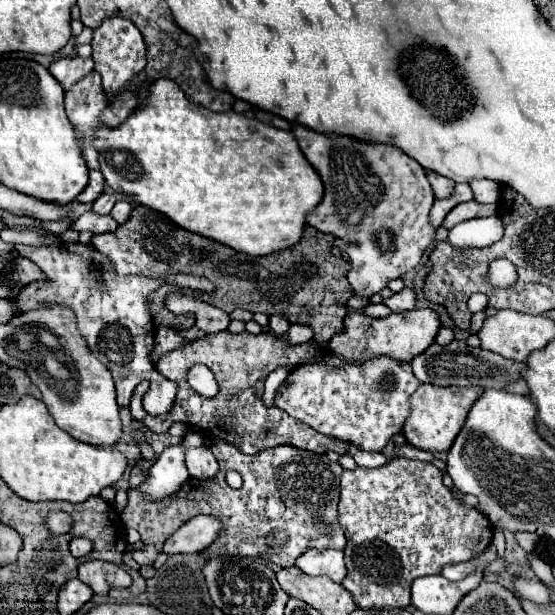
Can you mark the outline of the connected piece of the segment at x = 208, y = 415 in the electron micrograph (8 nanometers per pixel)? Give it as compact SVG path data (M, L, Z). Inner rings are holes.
M221 331L221 333L205 335L187 345L181 345L179 349L165 353L157 361L155 369L167 379L179 383L179 393L177 393L177 411L169 411L167 415L161 415L161 417L151 417L147 415L147 411L143 411L143 403L141 403L143 393L149 387L139 385L135 389L135 395L131 399L131 415L135 421L143 423L153 433L165 433L173 423L181 421L187 427L201 431L209 439L219 439L237 447L245 455L255 455L263 449L277 447L277 445L293 445L297 449L305 449L313 453L335 451L339 455L347 453L347 449L351 447L347 441L339 441L335 437L323 437L315 433L313 429L295 421L275 405L267 407L263 403L263 397L255 393L255 385L267 379L269 375L267 373L267 333L251 335L243 331L239 335L231 335L229 331ZM197 363L207 365L215 373L215 379L219 383L219 393L213 399L201 397L187 383L187 373Z

